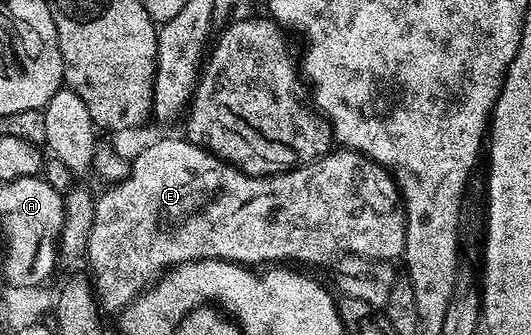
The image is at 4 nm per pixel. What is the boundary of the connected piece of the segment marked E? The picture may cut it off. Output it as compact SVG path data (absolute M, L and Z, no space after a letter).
M185 138L158 140L155 144L148 145L135 160L129 161L129 172L123 180L111 183L106 189L107 192L102 197L99 195L94 201L92 230L88 234L84 257L85 263L90 263L88 275L94 285L94 294L98 297L98 307L106 314L121 313L122 309L127 308L141 292L145 292L159 276L169 272L177 264L187 264L193 260L230 260L233 264L247 266L259 266L258 264L266 266L271 262L294 262L290 260L299 260L302 264L328 263L329 265L337 261L338 257L349 254L366 256L369 260L394 262L397 261L397 256L399 259L406 250L406 214L402 211L398 184L386 169L360 152L331 150L310 164L291 168L290 171L280 172L276 176L249 176L247 172L235 168L227 160L221 160L219 156L206 152Z

